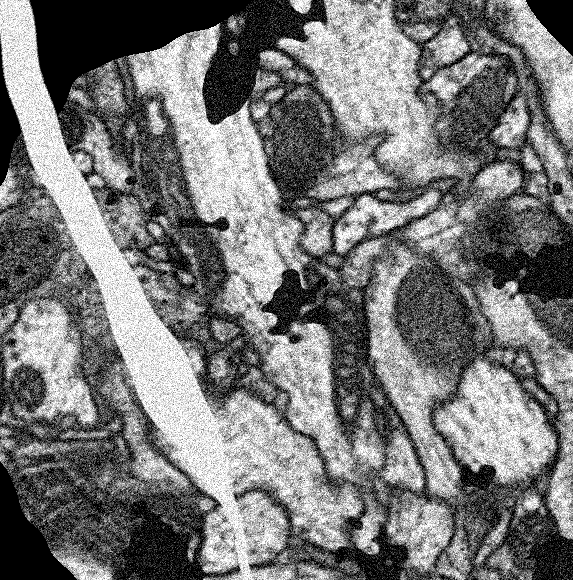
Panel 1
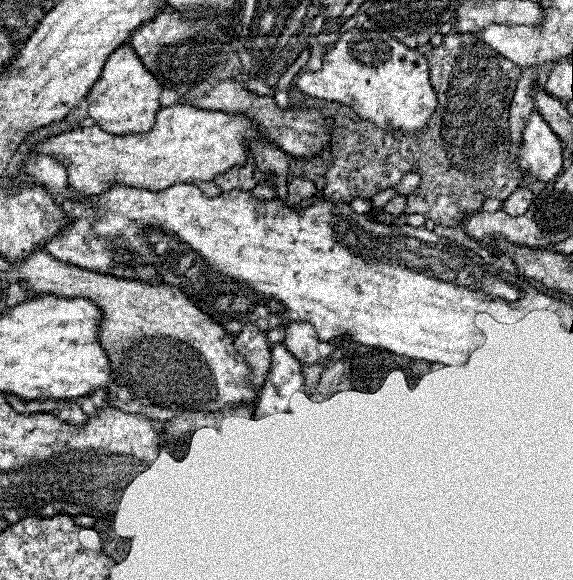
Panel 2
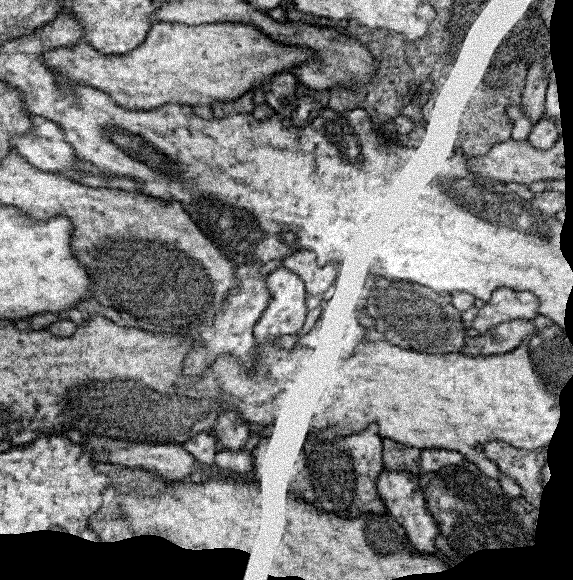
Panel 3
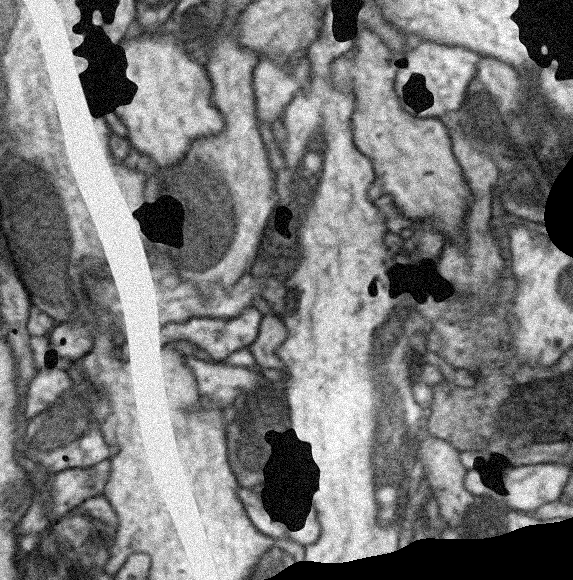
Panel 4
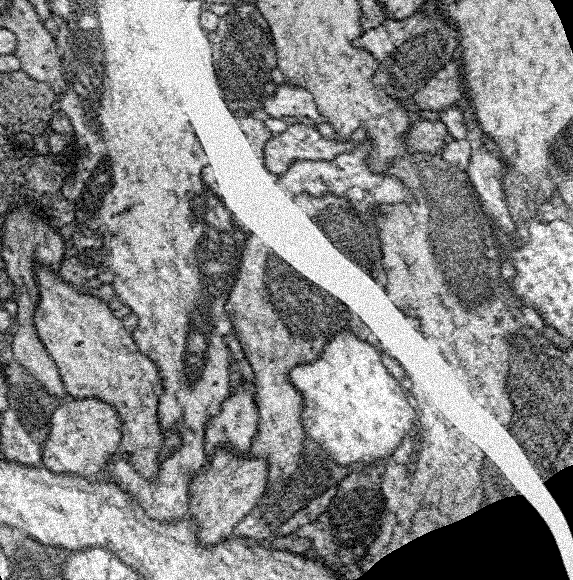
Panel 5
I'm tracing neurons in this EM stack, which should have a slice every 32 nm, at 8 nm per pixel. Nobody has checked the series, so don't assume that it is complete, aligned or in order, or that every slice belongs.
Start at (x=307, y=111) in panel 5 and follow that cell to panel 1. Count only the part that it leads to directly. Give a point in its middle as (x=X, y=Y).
(x=355, y=170)

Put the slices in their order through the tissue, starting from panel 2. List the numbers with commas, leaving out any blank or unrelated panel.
2, 1, 4, 5, 3

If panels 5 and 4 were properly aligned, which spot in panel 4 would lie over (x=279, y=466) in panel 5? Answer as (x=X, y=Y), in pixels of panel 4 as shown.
(x=230, y=37)

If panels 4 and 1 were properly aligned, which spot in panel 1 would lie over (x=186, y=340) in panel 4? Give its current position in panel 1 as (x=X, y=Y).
(x=402, y=203)

